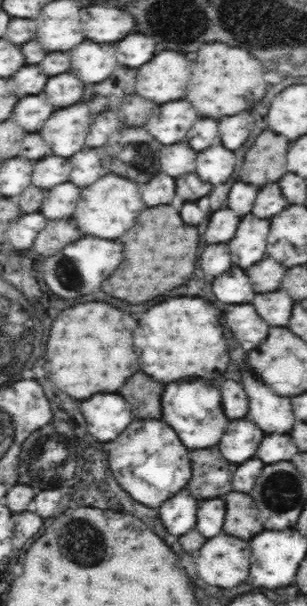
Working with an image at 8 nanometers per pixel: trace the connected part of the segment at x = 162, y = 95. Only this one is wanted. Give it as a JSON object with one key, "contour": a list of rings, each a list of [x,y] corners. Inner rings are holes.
{"contour":[[[162,50],[136,74],[136,90],[144,98],[160,104],[180,100],[190,82],[190,60],[180,52]]]}

